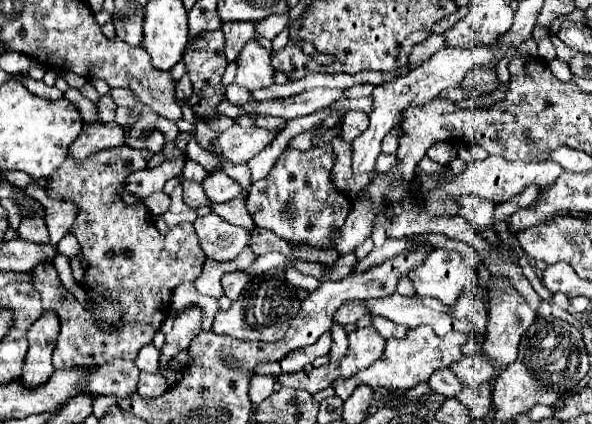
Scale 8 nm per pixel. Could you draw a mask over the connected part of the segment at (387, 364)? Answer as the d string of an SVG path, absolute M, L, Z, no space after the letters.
M410 329L404 339L386 341L386 351L382 353L382 357L374 365L356 373L352 379L338 379L336 383L332 383L332 387L342 401L346 401L354 393L354 387L360 387L360 385L368 385L372 389L378 389L378 387L412 389L414 385L428 381L432 371L442 369L442 367L450 367L452 363L456 363L462 357L462 347L464 347L466 339L468 339L468 335L458 333L458 331L452 331L444 337L438 337L432 329Z

